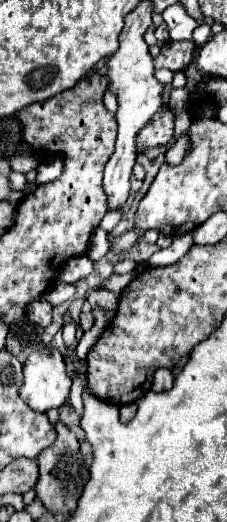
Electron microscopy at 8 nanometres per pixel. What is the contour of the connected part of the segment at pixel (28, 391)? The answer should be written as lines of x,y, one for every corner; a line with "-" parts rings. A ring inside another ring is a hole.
47,346
27,356
23,362
21,400
35,412
47,412
67,402
71,380
65,374
63,354
55,346

